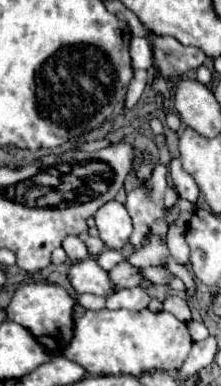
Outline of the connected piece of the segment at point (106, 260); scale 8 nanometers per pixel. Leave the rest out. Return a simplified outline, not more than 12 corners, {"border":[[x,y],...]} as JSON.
{"border":[[115,249],[95,257],[103,269],[113,269],[125,257]]}

